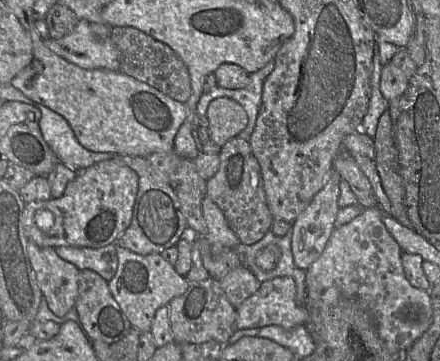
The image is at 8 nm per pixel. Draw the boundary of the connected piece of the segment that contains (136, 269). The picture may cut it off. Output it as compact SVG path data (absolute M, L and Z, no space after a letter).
M117 246L118 267L114 277L108 281L110 292L131 326L141 332L151 330L156 311L186 292L187 279L180 276L174 267L161 254L139 255L126 248Z

